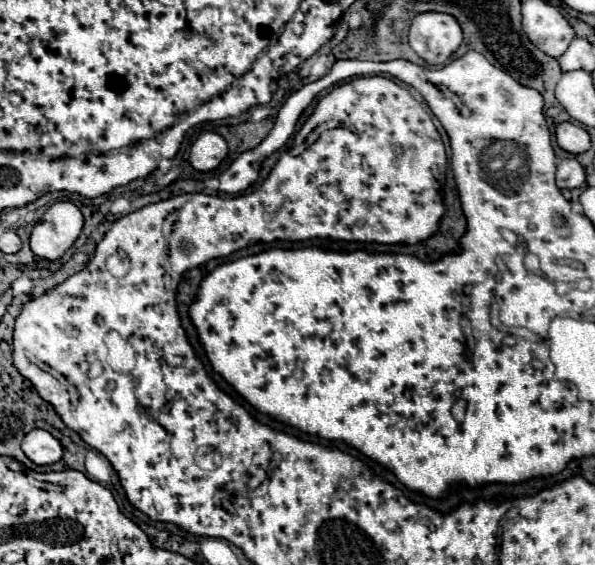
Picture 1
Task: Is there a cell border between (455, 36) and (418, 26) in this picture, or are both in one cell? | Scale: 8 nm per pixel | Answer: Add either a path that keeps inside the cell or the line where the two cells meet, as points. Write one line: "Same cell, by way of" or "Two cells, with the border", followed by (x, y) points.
Same cell, by way of (454, 35)

